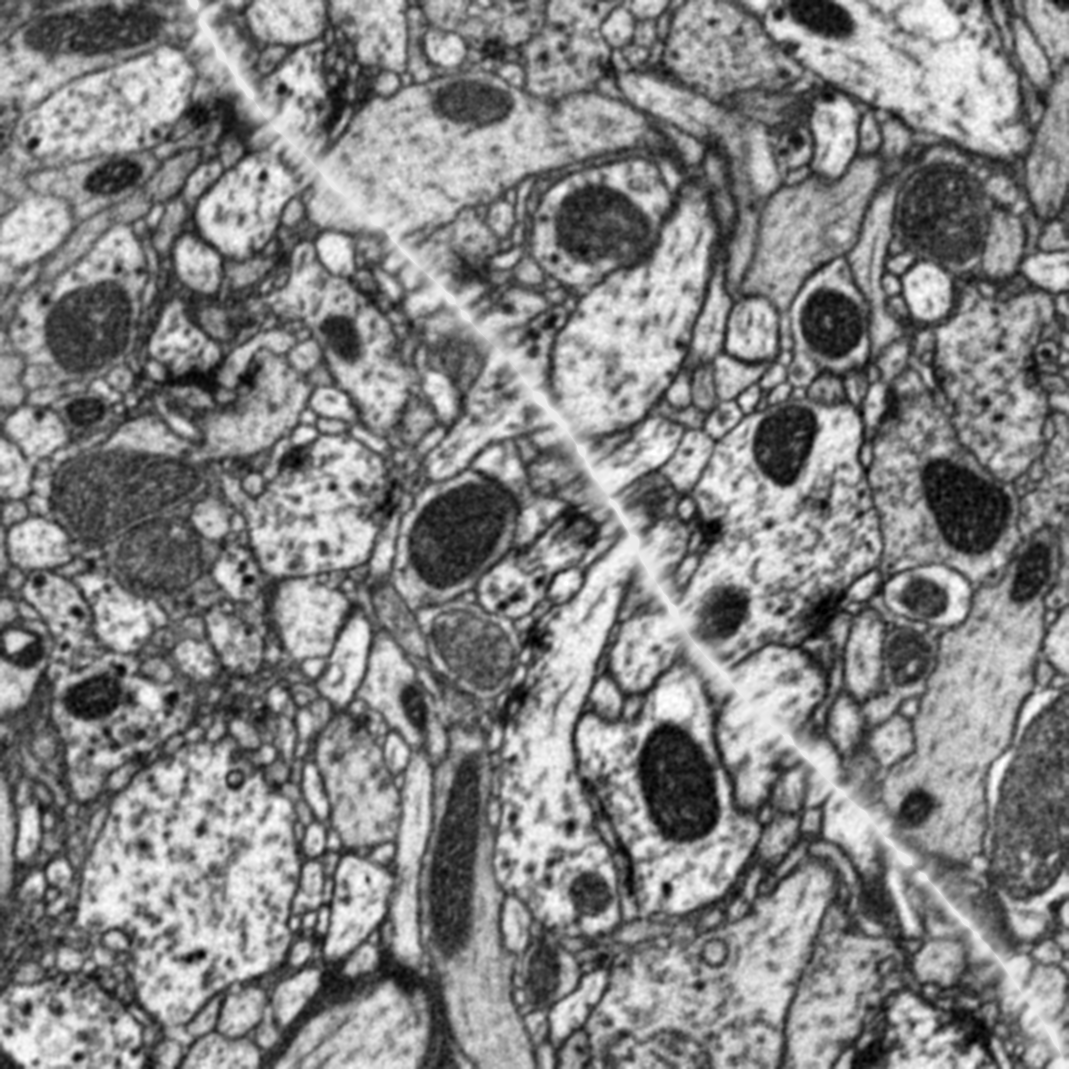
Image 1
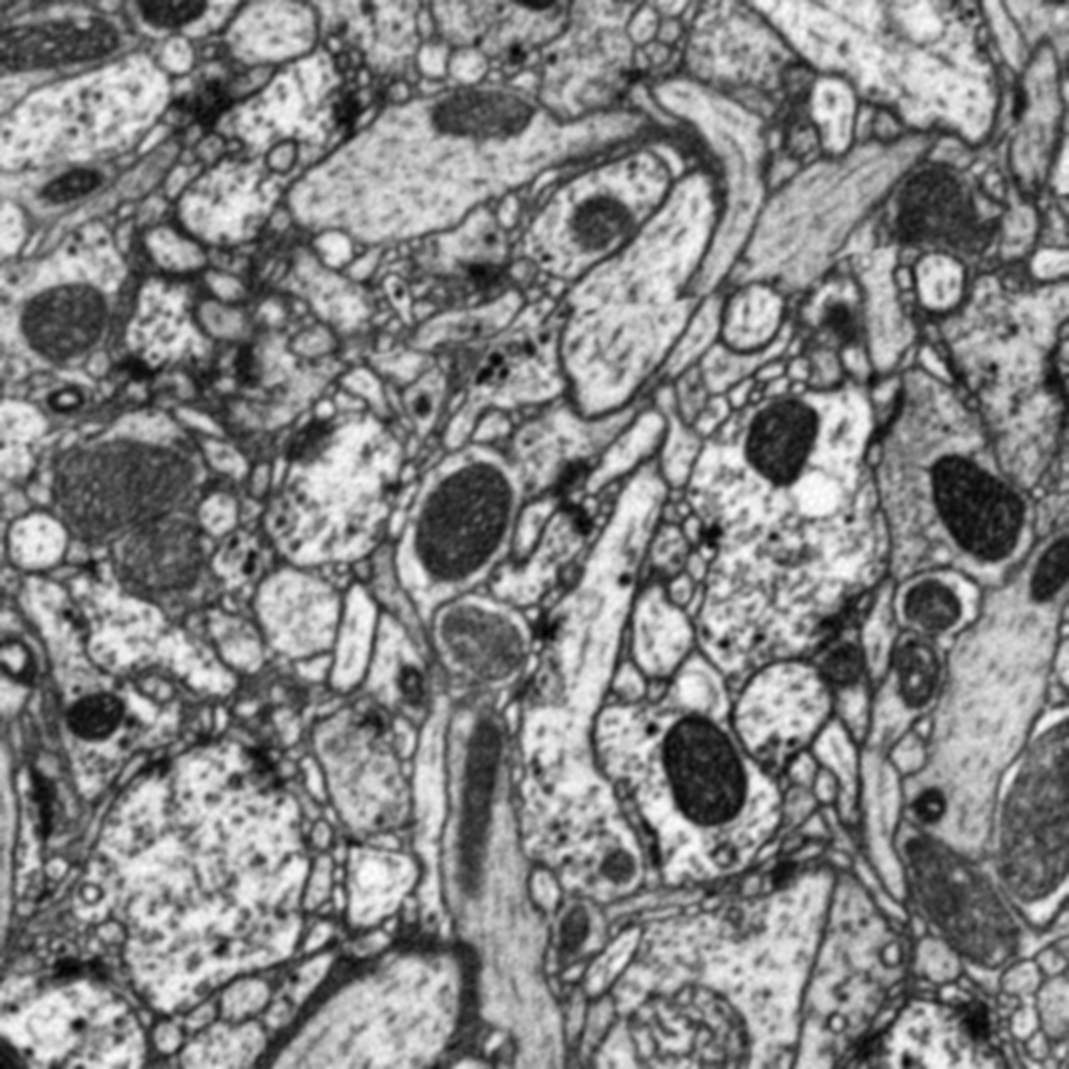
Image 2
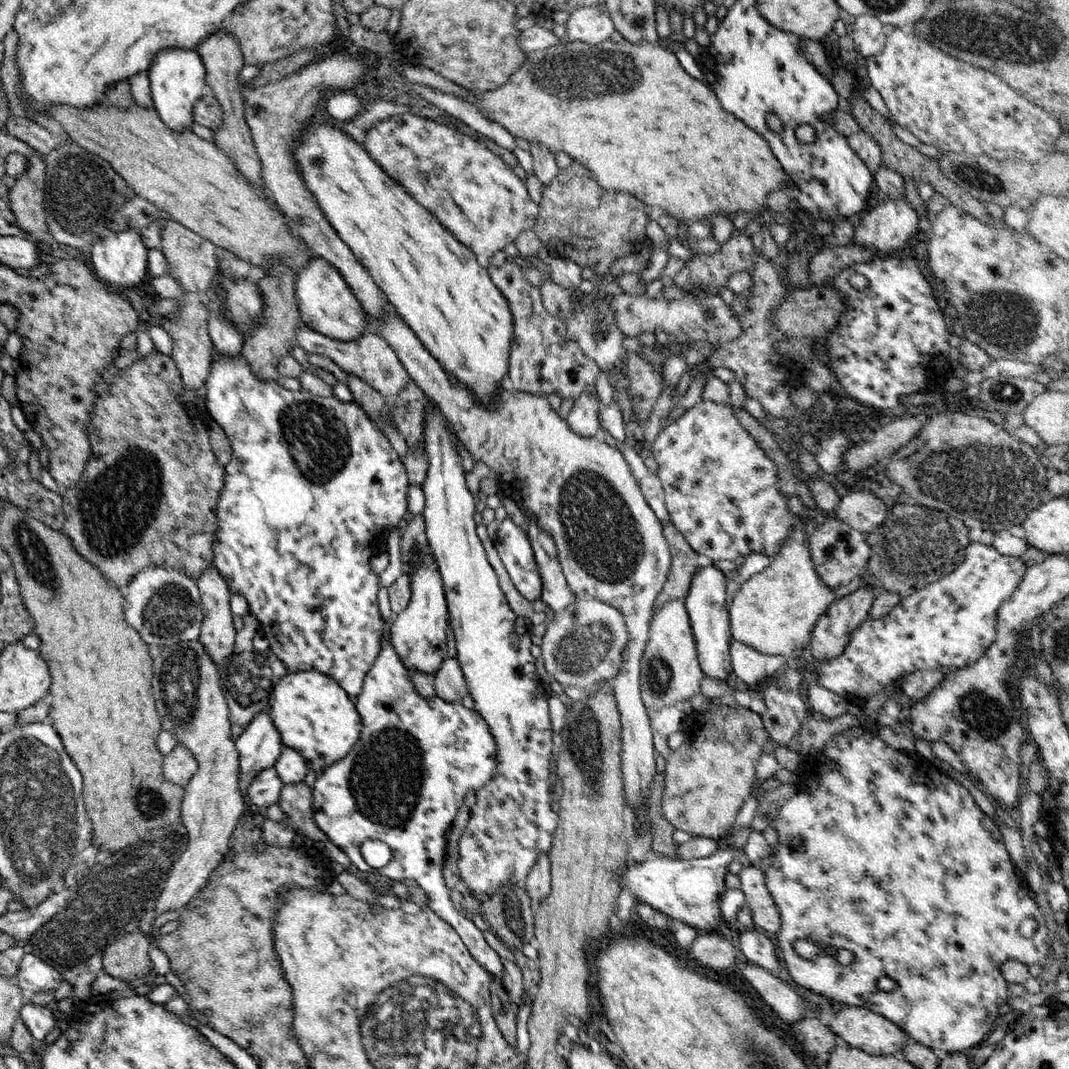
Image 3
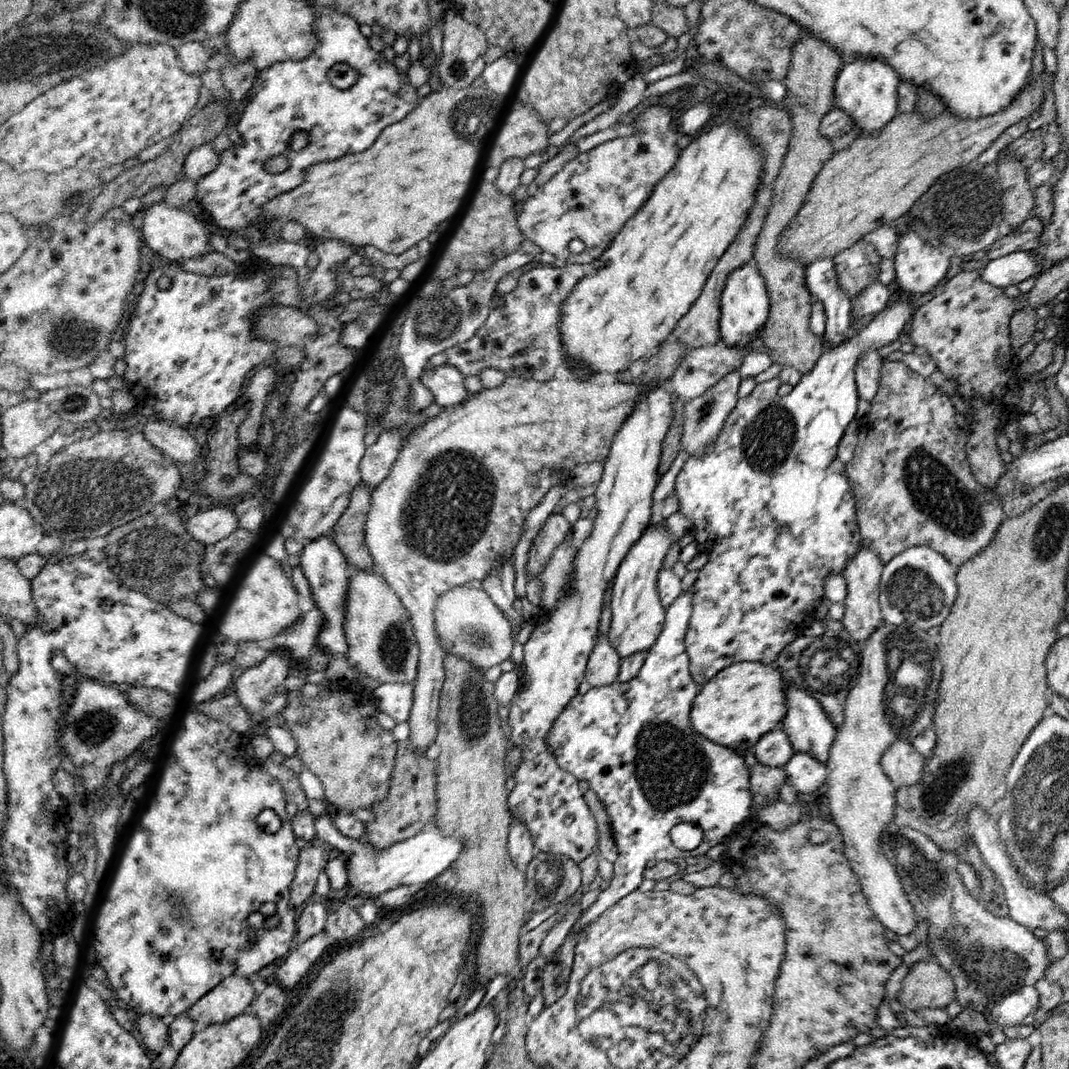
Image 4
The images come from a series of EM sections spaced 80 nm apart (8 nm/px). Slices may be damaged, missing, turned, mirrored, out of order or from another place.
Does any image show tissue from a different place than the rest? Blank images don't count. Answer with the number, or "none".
none

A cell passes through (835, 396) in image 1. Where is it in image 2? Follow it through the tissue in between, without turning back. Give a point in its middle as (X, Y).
(829, 372)

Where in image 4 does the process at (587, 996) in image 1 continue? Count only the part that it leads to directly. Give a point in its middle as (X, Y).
(630, 740)

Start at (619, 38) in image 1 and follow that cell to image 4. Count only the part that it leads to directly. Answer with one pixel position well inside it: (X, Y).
(636, 2)

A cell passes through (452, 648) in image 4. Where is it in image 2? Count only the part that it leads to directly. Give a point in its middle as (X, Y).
(477, 637)

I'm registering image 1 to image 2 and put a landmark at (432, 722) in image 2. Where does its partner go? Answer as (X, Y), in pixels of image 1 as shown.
(426, 727)

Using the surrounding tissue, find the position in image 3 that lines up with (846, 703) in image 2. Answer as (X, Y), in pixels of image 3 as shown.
(247, 712)

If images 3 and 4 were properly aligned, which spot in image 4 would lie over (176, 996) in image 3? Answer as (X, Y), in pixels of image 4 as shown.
(880, 1013)

